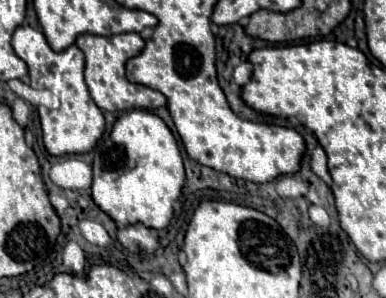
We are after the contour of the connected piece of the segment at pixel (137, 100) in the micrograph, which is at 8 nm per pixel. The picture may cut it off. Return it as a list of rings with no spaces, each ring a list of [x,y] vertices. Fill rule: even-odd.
[[[120,33],[120,35],[110,35],[110,37],[80,35],[76,39],[76,45],[82,49],[82,53],[86,57],[86,69],[84,69],[86,85],[90,89],[94,103],[102,111],[152,109],[152,103],[154,103],[154,109],[166,105],[166,97],[160,91],[152,91],[150,87],[144,87],[144,85],[134,85],[124,75],[124,63],[130,57],[138,55],[144,47],[144,39],[138,33]]]

